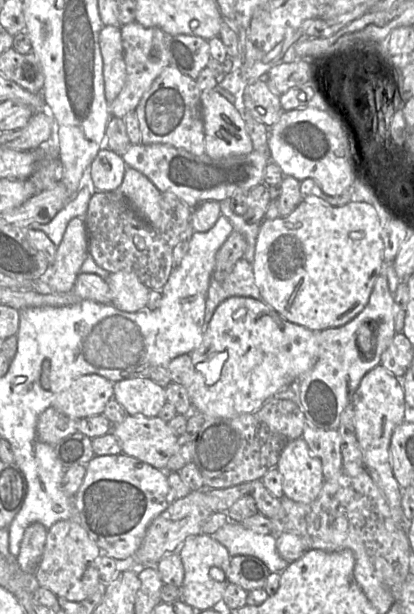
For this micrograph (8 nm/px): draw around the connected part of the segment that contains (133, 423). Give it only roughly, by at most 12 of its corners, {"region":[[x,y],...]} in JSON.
{"region":[[126,415],[123,454],[164,471],[178,435],[158,416]]}

